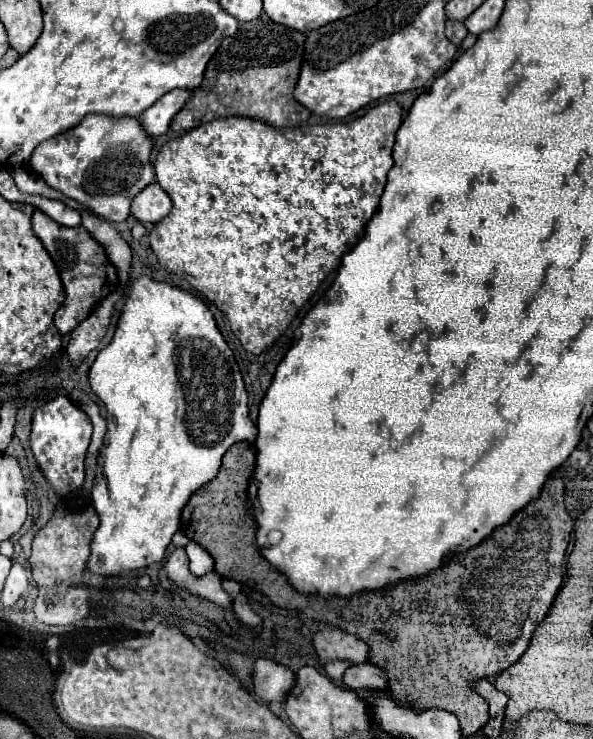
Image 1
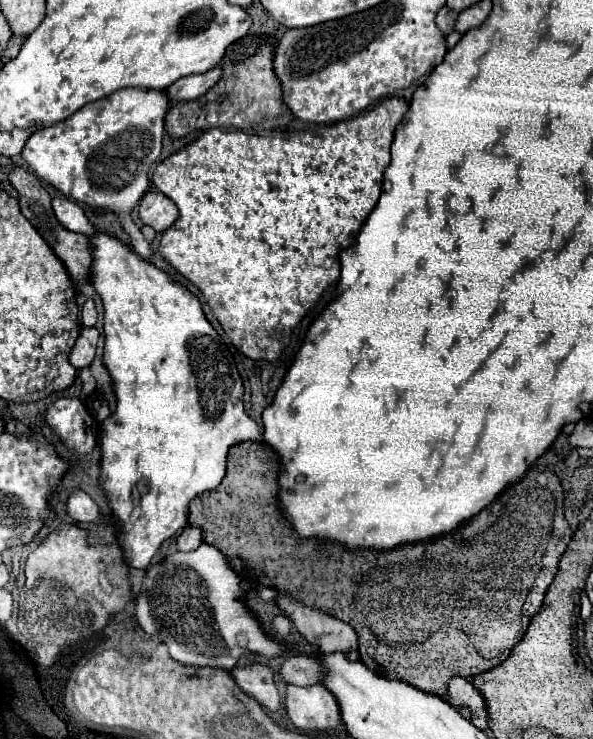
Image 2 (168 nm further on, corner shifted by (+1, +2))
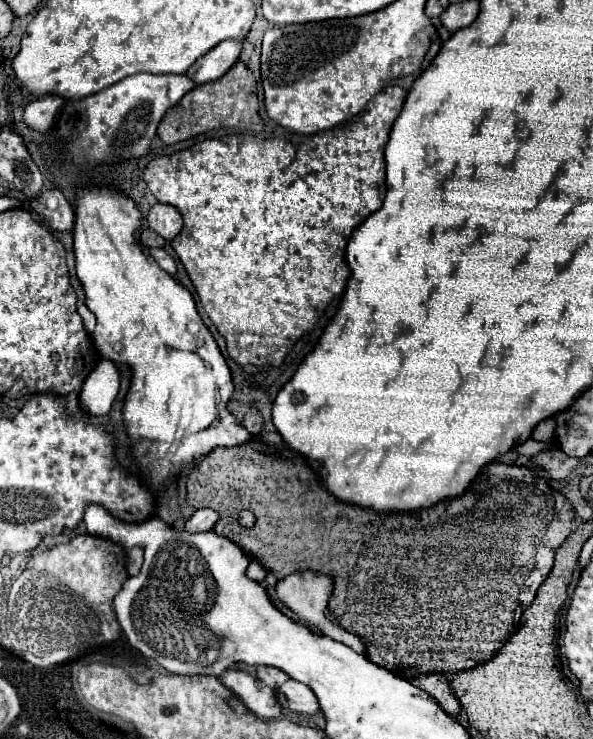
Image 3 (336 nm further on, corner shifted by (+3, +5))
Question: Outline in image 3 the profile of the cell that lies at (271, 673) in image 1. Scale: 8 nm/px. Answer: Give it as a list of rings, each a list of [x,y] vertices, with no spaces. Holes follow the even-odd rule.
[[[233,669],[233,671],[225,671],[219,679],[259,719],[275,719],[281,715],[281,705],[277,705],[275,691],[269,689],[265,683],[261,683],[257,677]]]

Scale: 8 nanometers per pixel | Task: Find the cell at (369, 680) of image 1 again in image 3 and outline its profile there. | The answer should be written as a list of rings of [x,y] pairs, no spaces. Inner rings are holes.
[[[261,665],[261,667],[257,667],[257,679],[263,681],[265,685],[277,689],[277,687],[281,687],[289,677],[287,677],[283,671],[279,671],[279,669],[273,669],[273,667],[265,667],[265,665]]]

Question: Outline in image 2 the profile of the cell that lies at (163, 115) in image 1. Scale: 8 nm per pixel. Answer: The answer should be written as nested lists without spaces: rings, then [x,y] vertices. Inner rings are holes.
[[[215,66],[211,70],[207,70],[205,74],[199,76],[185,76],[183,80],[177,80],[175,84],[171,84],[171,88],[167,88],[167,96],[171,104],[177,102],[189,102],[195,100],[199,96],[203,96],[221,76],[221,68]]]

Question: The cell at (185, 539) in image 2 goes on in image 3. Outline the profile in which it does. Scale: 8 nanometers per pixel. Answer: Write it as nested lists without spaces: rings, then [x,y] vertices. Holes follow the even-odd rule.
[[[197,509],[197,511],[189,517],[185,529],[187,529],[189,533],[211,531],[213,525],[217,523],[217,519],[219,519],[219,513],[217,513],[217,511],[213,511],[213,509]]]

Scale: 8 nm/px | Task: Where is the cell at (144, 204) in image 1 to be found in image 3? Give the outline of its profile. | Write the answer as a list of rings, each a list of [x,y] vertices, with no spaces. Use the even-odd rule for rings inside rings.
[[[157,203],[151,211],[149,211],[149,227],[153,231],[157,231],[163,239],[171,241],[173,237],[177,237],[183,229],[183,219],[179,215],[179,211],[173,205],[163,205]]]

